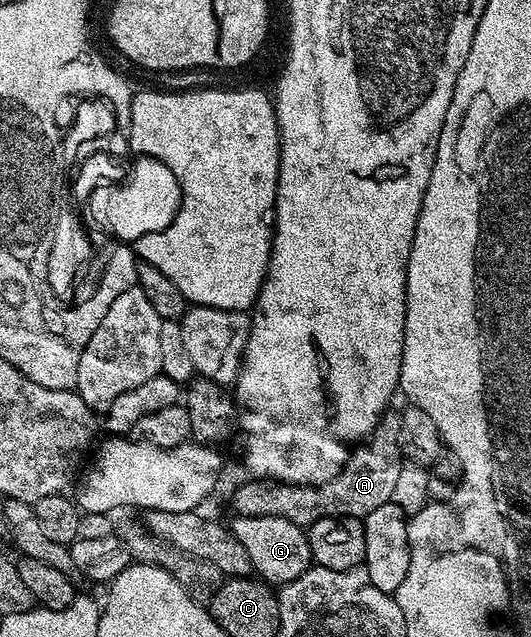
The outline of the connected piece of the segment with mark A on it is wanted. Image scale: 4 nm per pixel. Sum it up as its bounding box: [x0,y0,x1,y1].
[234,408,404,528]

